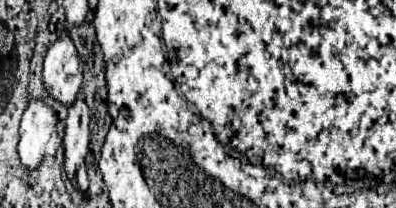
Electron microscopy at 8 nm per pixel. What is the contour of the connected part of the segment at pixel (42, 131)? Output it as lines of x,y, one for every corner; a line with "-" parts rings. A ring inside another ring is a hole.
40,100
30,102
26,112
22,114
18,142
18,156
26,168
38,168
42,164
44,150
52,130
54,130
52,110

